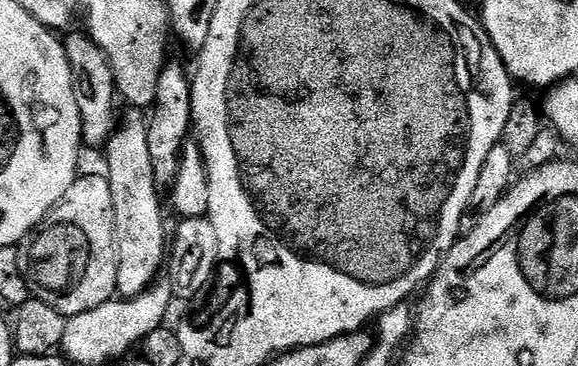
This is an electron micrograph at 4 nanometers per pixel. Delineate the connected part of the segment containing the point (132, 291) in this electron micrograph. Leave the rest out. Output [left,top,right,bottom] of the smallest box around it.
[104,108,167,298]

